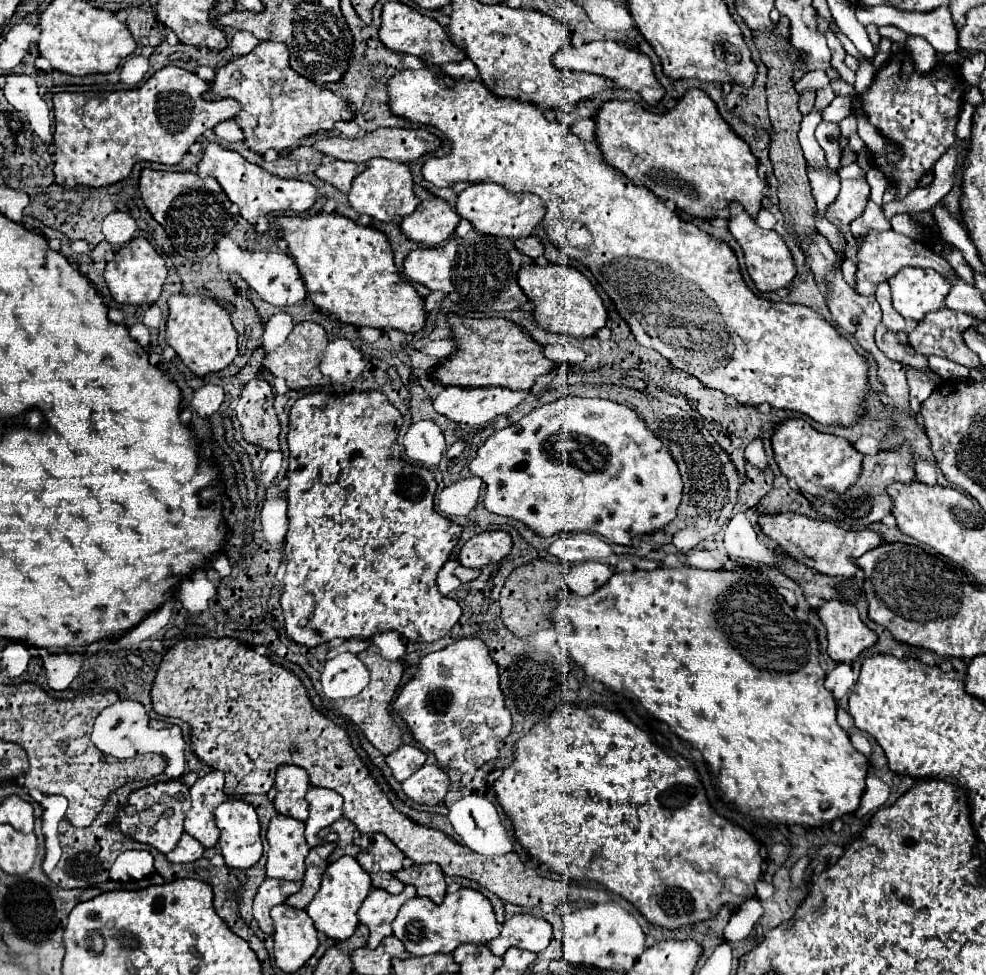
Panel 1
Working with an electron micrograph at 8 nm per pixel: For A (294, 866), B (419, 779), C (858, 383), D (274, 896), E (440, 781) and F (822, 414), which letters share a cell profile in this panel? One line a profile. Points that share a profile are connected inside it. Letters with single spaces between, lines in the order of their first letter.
A
B E
C F
D

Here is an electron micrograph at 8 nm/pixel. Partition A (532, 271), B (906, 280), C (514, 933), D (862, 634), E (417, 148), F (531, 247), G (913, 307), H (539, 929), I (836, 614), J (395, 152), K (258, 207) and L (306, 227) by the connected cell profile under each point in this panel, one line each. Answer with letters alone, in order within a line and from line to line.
A
B G
C H
D I
E J
F
K
L

